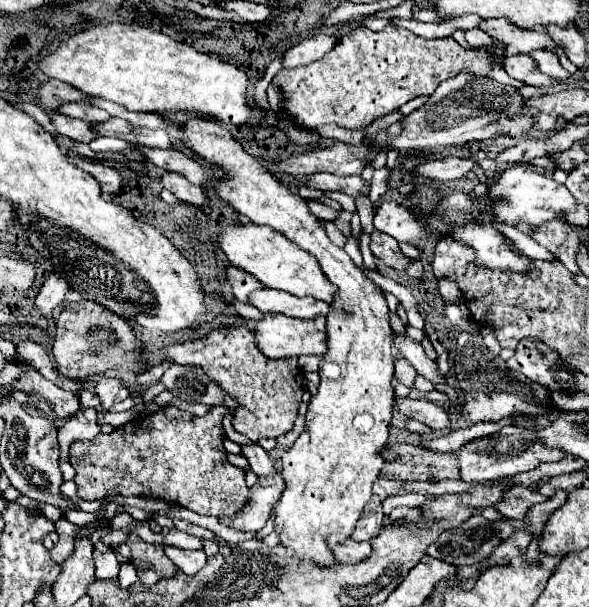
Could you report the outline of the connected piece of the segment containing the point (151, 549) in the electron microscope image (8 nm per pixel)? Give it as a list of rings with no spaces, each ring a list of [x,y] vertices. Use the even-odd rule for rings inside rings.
[[[128,535],[126,543],[132,549],[130,563],[136,567],[138,577],[140,581],[144,581],[144,585],[154,585],[156,581],[170,579],[176,575],[178,567],[166,557],[164,545],[144,543],[136,535]]]

